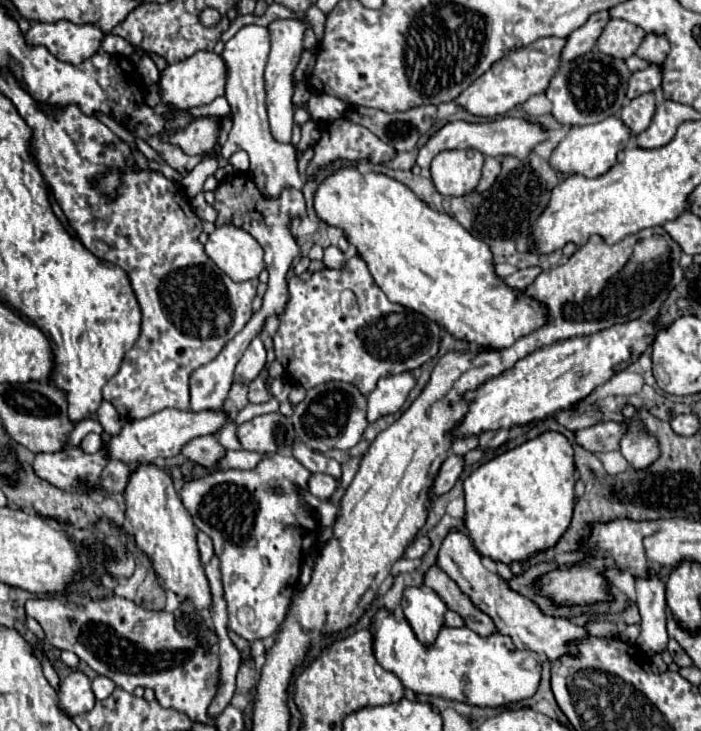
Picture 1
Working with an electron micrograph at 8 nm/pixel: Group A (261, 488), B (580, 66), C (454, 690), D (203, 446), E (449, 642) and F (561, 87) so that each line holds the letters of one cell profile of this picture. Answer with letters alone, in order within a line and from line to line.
A
B F
C E
D

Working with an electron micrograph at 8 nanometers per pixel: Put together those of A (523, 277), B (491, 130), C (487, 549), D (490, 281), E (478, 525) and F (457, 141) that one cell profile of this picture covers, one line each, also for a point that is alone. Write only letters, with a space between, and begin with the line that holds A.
A
B F
C E
D

